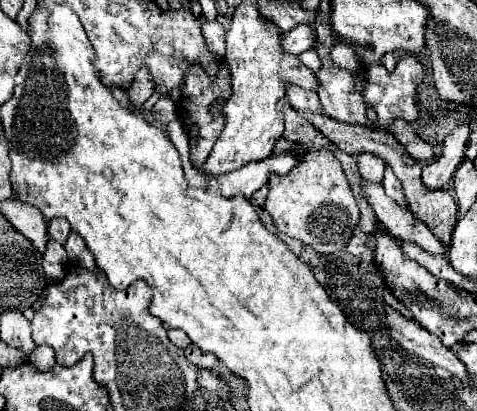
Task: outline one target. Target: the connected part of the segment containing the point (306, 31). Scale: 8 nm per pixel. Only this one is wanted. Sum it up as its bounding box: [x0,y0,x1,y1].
[282,24,316,56]

